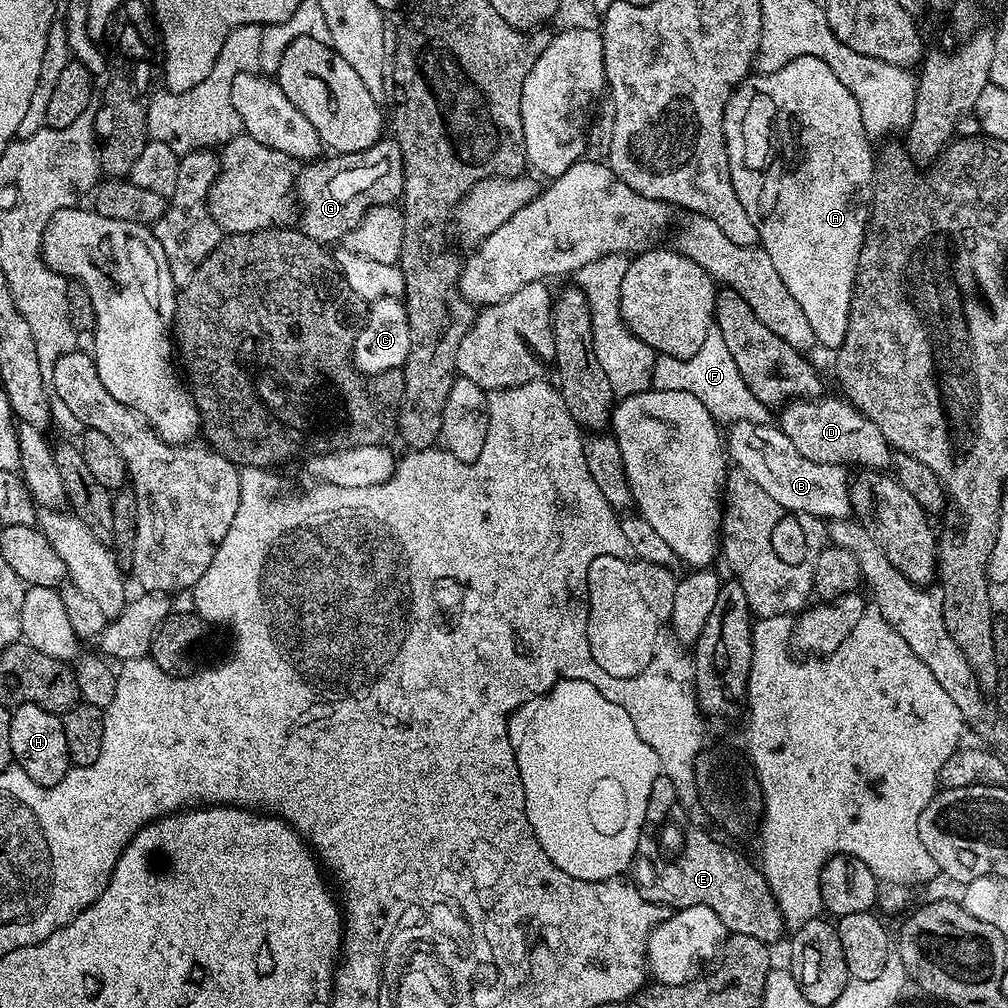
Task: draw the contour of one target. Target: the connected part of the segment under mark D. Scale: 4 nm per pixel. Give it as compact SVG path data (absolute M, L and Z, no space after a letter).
M823 396L789 401L780 411L778 426L808 461L884 470L892 462L892 447L882 430L860 411L837 397Z

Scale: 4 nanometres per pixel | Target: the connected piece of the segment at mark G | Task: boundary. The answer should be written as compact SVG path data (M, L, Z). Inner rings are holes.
M381 138L366 151L337 153L325 158L311 161L303 167L297 179L296 192L302 200L302 220L299 227L308 237L323 244L341 241L354 226L360 224L368 209L378 205L393 205L403 197L405 170L404 152L394 138Z

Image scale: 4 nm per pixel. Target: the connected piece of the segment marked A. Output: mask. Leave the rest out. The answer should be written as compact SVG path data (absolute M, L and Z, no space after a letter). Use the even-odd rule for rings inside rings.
M806 56L787 62L780 70L774 70L768 75L749 74L739 87L732 92L732 96L724 107L724 141L730 174L734 182L734 194L738 202L742 202L742 210L750 214L750 222L754 222L754 230L758 230L759 247L770 254L770 262L774 262L774 270L778 270L778 278L782 278L786 290L794 297L794 302L806 314L810 322L810 330L814 330L814 338L822 349L835 350L842 346L842 338L846 338L846 326L851 320L850 302L852 288L856 284L856 270L860 267L860 251L864 245L864 230L870 215L869 201L872 199L874 183L874 148L870 137L862 126L862 110L858 110L858 102L846 86L838 82L837 75L820 57Z

